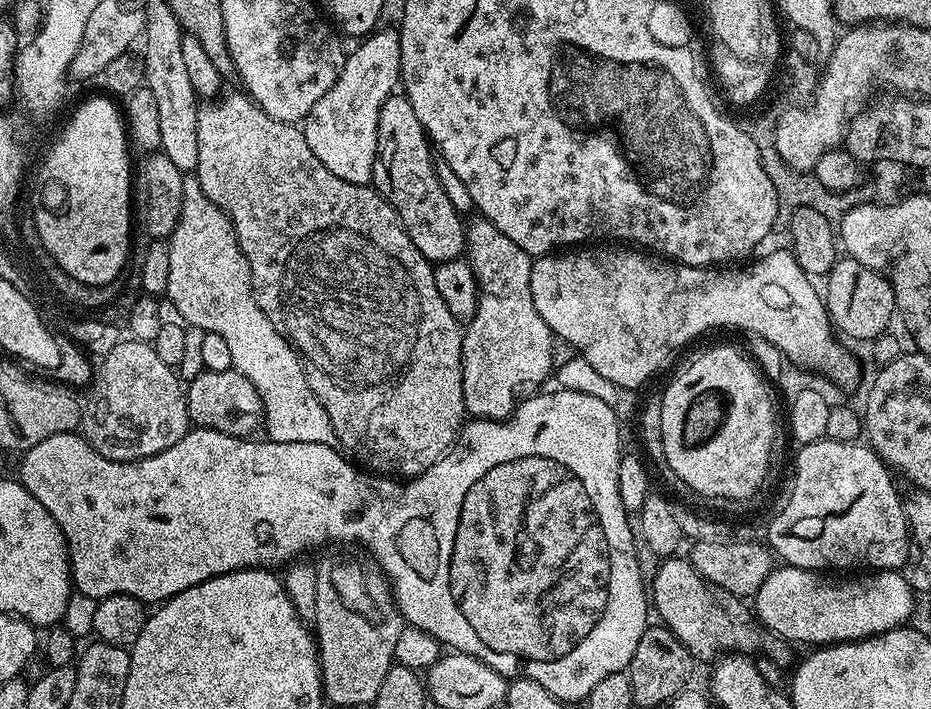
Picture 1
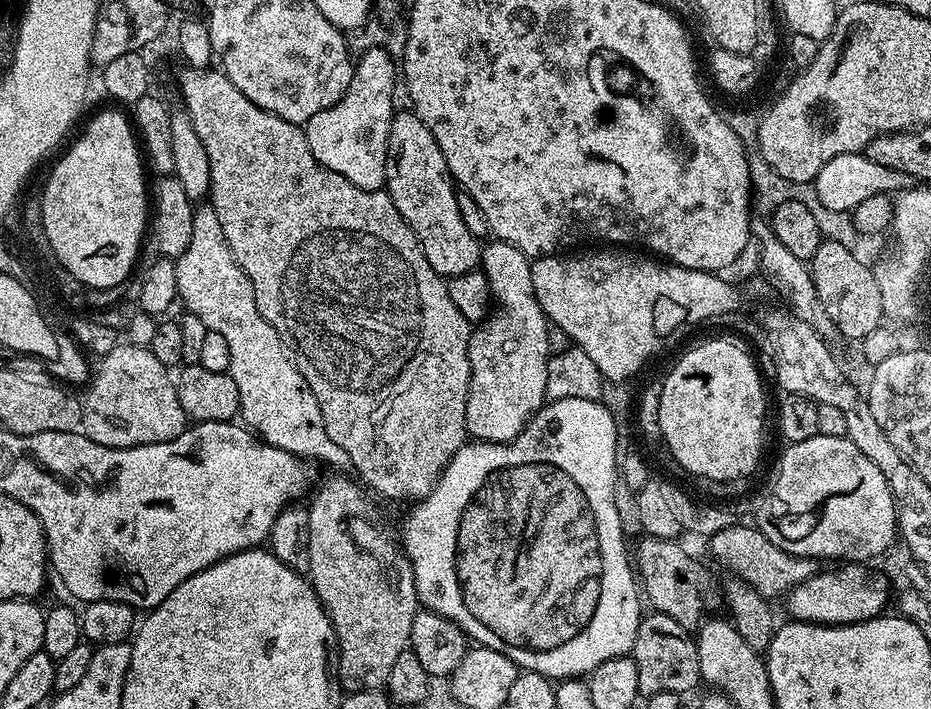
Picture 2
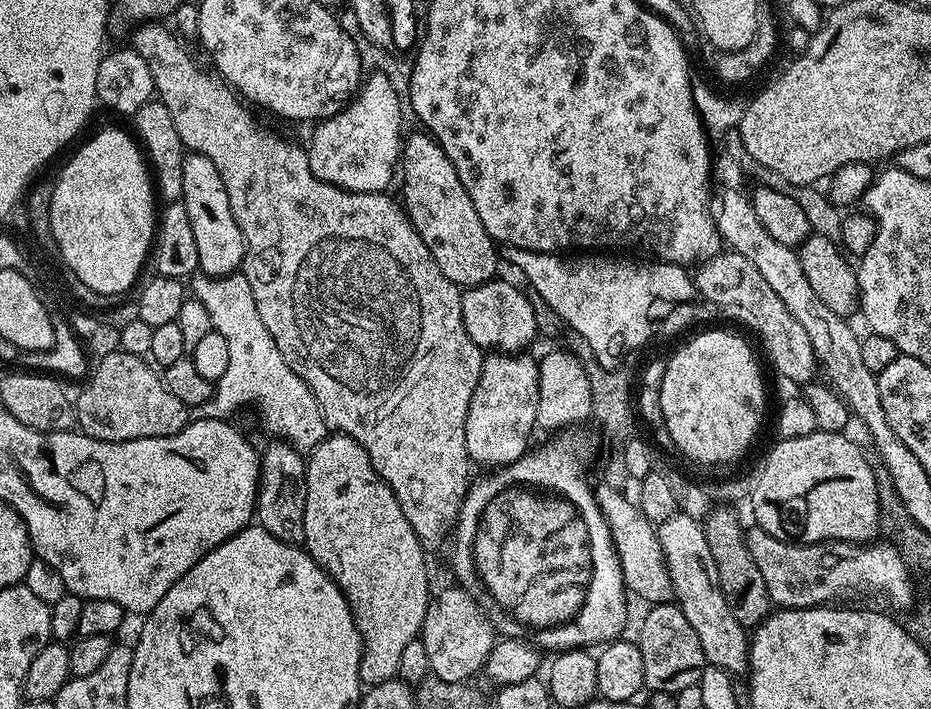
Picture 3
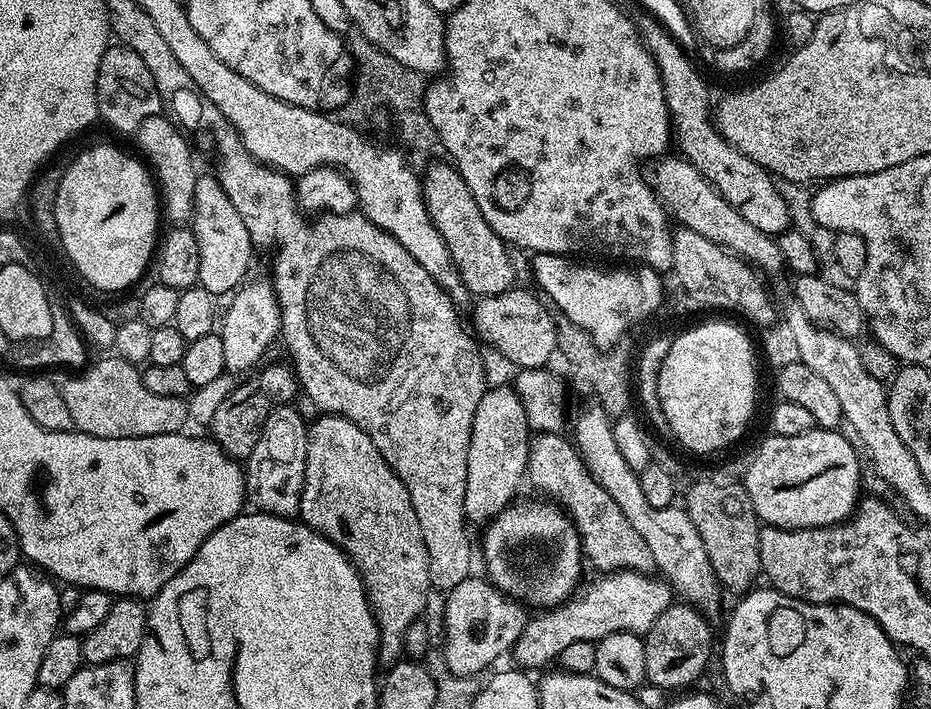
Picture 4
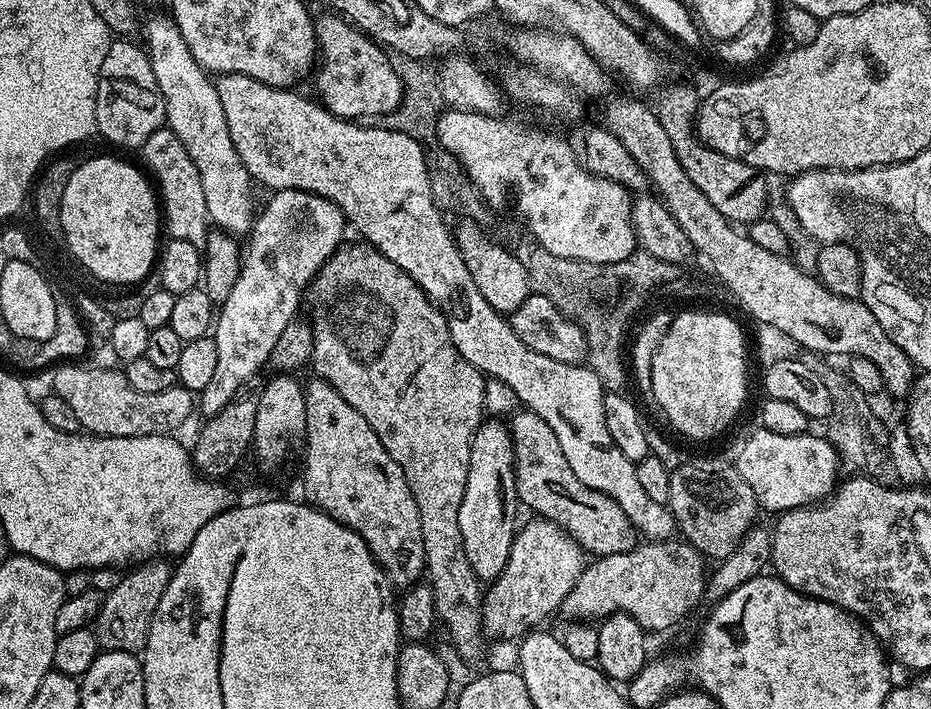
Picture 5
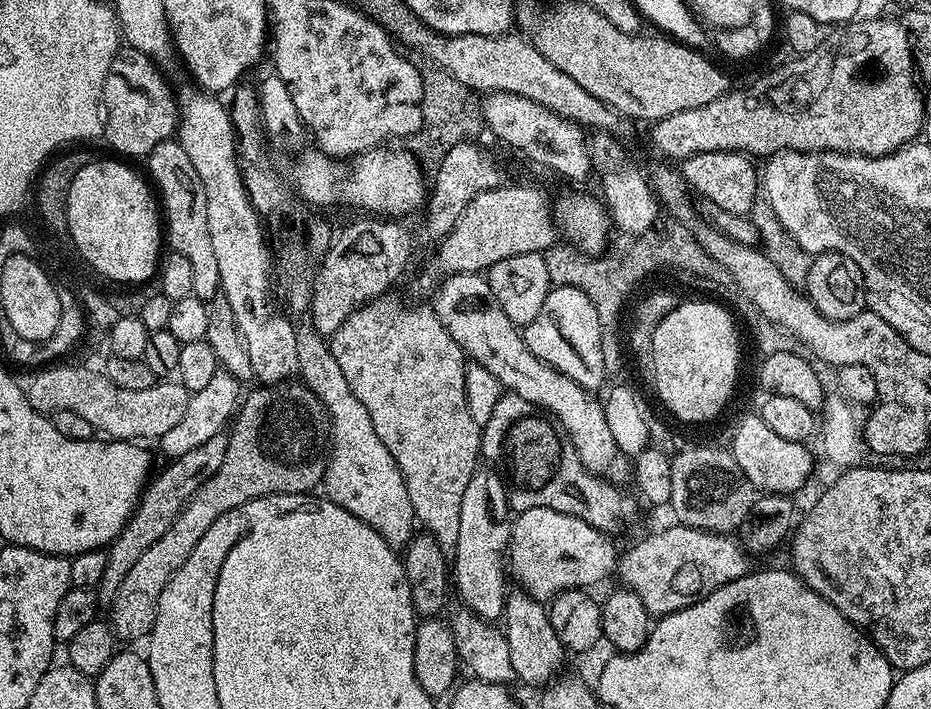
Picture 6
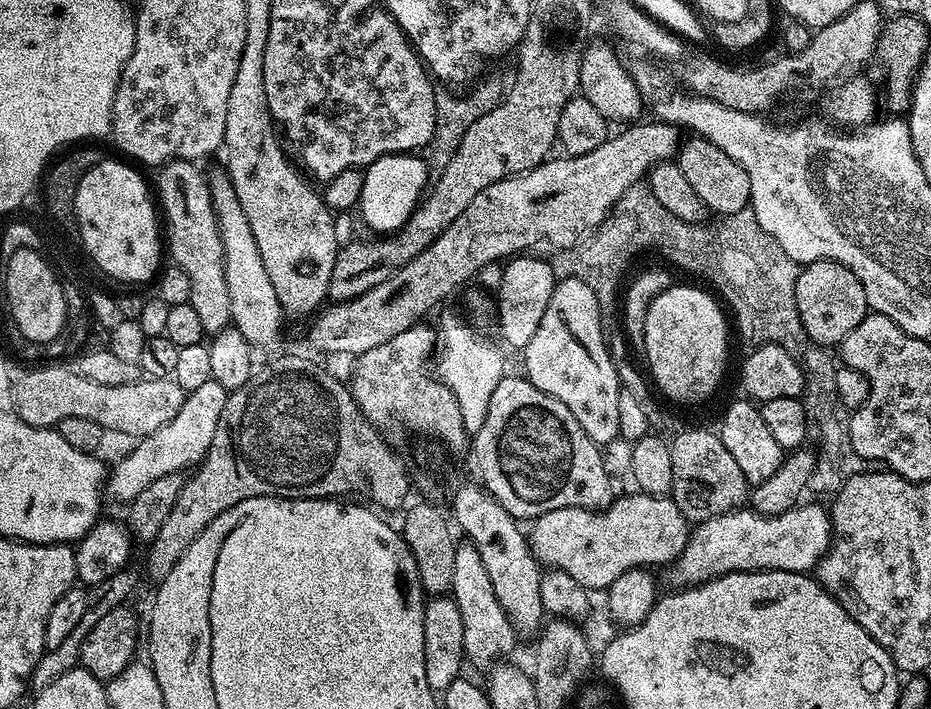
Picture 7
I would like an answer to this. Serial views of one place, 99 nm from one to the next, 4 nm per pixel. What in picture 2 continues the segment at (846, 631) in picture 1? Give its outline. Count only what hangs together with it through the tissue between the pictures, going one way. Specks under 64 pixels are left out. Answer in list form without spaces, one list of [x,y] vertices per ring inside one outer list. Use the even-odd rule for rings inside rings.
[[[844,562],[833,572],[819,571],[808,580],[802,580],[798,584],[793,584],[787,593],[789,617],[792,620],[805,620],[807,624],[853,624],[869,620],[881,615],[888,604],[888,594],[890,596],[890,583],[883,571],[879,567],[869,566],[864,562]]]

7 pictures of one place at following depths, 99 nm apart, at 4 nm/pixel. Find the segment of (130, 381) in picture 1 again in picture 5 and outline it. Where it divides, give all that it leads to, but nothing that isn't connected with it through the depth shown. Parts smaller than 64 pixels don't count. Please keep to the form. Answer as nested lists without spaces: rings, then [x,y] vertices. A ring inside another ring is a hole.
[[[68,362],[63,366],[57,367],[56,373],[52,376],[51,391],[70,410],[74,410],[78,417],[81,429],[85,433],[94,436],[163,436],[175,433],[175,428],[180,428],[188,420],[188,415],[194,412],[193,393],[187,392],[185,388],[179,386],[170,390],[162,390],[162,394],[142,394],[126,382],[123,371],[112,368],[79,368],[79,363]]]

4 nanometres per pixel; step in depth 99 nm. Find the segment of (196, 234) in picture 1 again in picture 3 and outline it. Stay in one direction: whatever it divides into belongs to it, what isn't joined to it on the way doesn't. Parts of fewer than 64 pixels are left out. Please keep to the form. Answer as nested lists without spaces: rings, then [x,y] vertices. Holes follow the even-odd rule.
[[[200,274],[191,281],[190,292],[194,299],[206,306],[212,331],[222,334],[222,338],[226,338],[230,345],[226,374],[215,381],[212,399],[202,405],[203,415],[208,418],[228,418],[231,412],[253,404],[257,414],[264,419],[265,426],[272,428],[273,437],[291,444],[302,454],[311,453],[329,435],[330,429],[320,413],[314,394],[306,382],[298,378],[290,366],[286,366],[282,354],[278,354],[278,346],[274,346],[274,338],[270,338],[270,330],[262,326],[262,318],[258,318],[258,306],[254,306],[254,290],[250,290],[250,282],[246,282],[242,274]]]

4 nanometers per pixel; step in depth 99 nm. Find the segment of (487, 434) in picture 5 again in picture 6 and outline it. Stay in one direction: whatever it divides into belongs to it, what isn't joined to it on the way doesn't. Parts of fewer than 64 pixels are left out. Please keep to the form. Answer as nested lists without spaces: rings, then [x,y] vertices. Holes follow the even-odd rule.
[[[484,470],[475,472],[470,478],[470,486],[466,486],[466,494],[462,494],[458,542],[450,560],[450,574],[454,579],[454,590],[460,594],[459,603],[470,609],[473,616],[480,616],[489,622],[496,622],[504,615],[504,601],[506,599],[504,572],[506,576],[506,553],[508,541],[512,538],[512,520],[508,506],[508,489],[501,473],[496,470],[488,471],[492,472],[484,472]]]

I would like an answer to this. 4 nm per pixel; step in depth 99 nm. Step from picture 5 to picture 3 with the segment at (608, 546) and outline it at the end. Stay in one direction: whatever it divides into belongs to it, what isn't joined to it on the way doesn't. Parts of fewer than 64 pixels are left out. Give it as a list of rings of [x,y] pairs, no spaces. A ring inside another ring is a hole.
[[[603,482],[595,485],[594,495],[612,535],[612,545],[620,563],[625,589],[633,597],[641,596],[648,606],[669,603],[674,595],[667,560],[659,544],[657,525],[648,520],[639,507],[630,505],[618,491]]]

